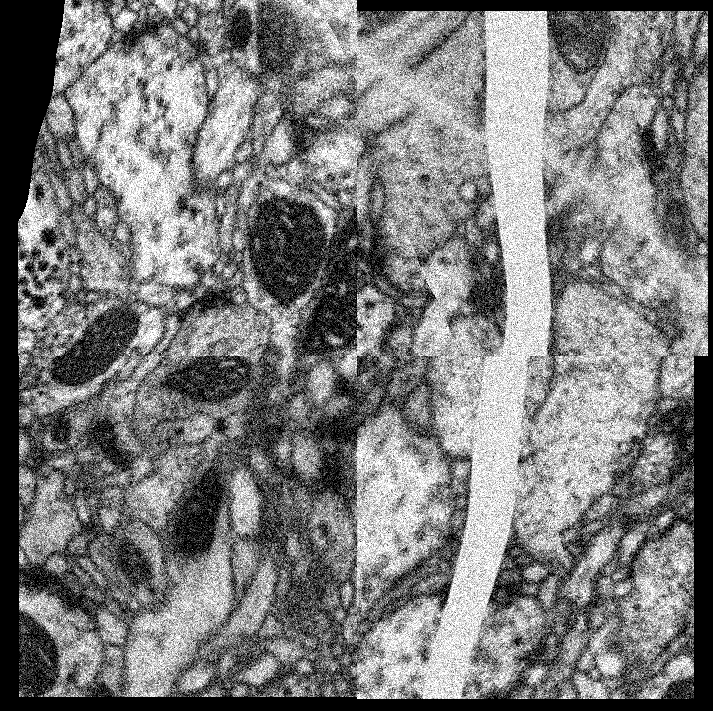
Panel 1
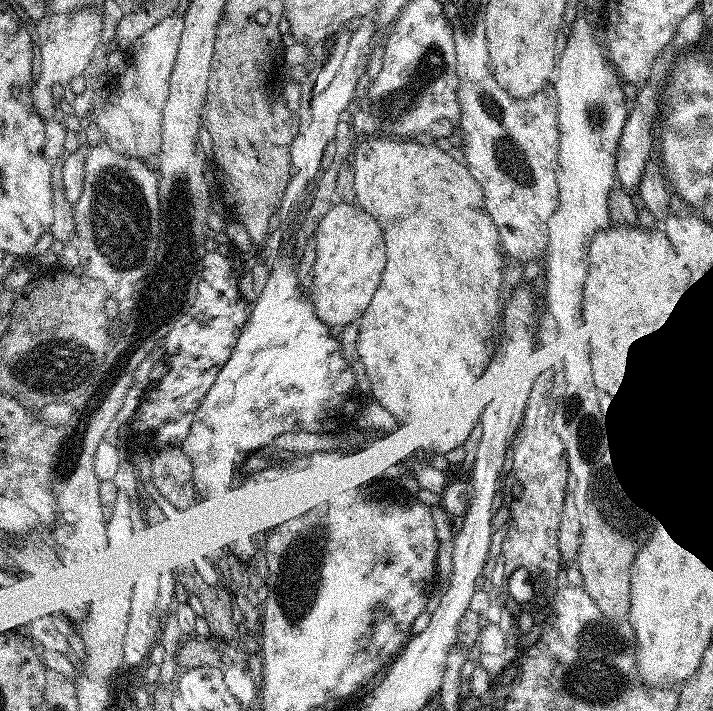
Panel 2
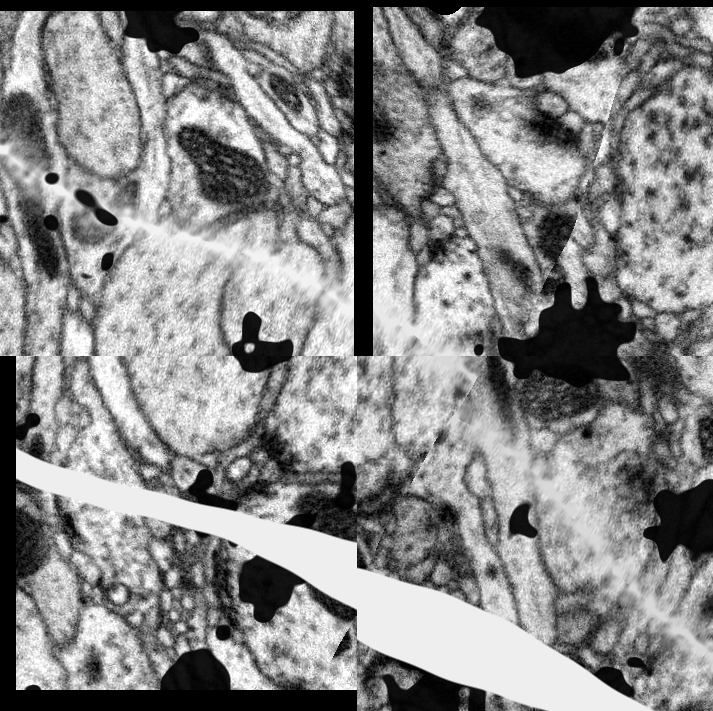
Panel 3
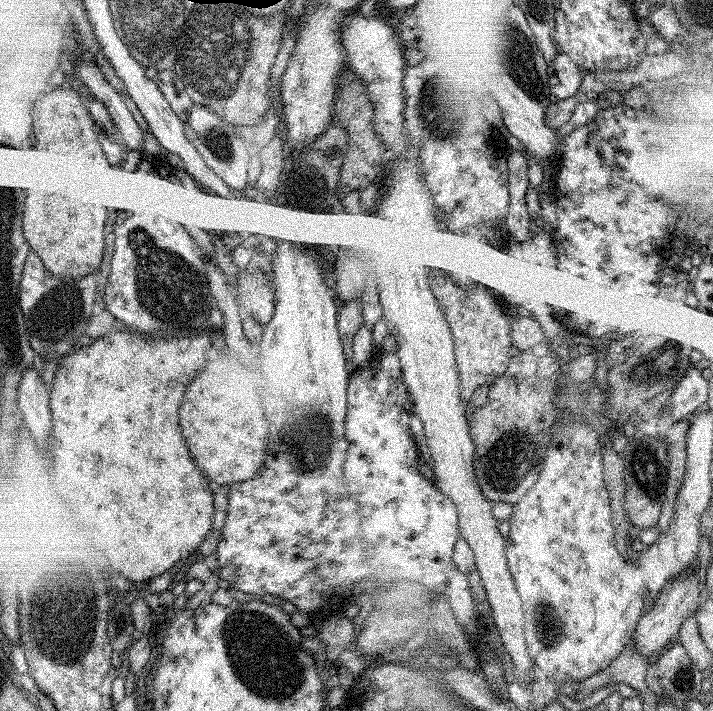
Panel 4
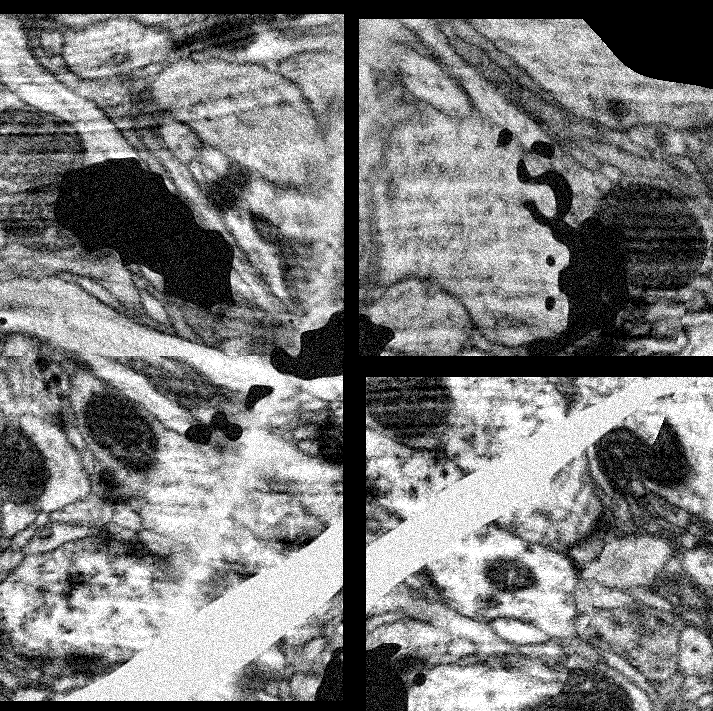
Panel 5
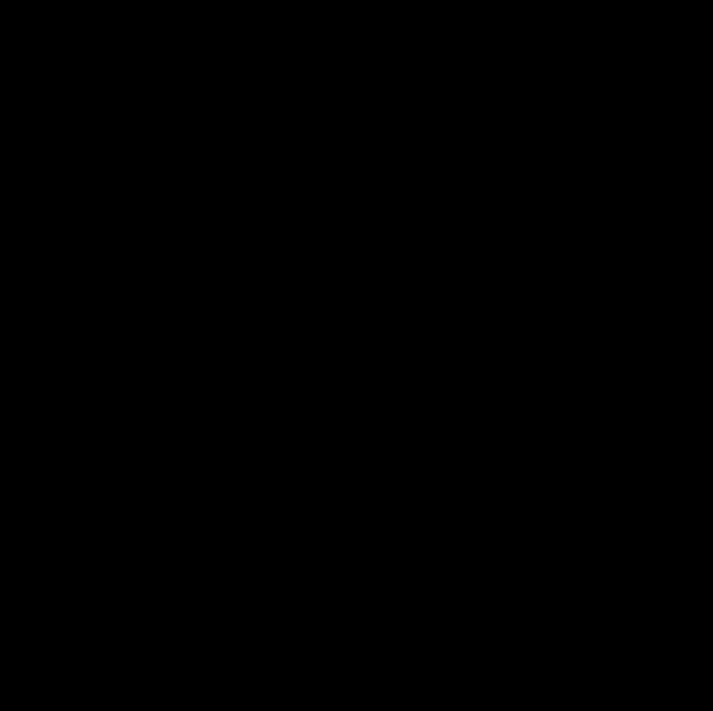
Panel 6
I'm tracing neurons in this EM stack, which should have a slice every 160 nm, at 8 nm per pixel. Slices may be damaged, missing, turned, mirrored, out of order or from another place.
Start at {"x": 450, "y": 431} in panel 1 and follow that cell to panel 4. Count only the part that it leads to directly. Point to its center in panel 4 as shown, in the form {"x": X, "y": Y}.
{"x": 223, "y": 423}

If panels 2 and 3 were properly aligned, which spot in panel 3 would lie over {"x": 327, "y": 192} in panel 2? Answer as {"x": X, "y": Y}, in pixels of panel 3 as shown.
{"x": 319, "y": 225}

